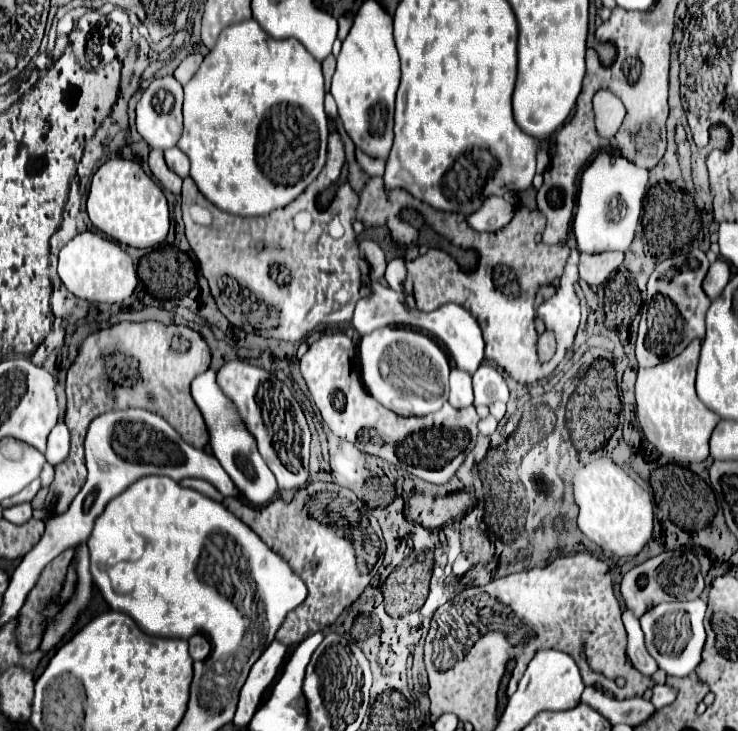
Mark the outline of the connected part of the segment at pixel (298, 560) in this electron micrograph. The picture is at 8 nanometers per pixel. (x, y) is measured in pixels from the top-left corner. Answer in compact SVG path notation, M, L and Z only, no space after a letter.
M299 489L291 503L285 503L283 499L275 499L273 503L265 505L263 509L255 509L253 505L247 505L239 497L227 497L223 505L235 513L243 523L247 523L269 547L277 549L279 555L283 555L293 569L303 577L307 583L309 595L299 605L299 609L291 611L287 615L287 621L281 625L277 633L277 641L285 647L297 645L305 639L305 635L323 631L325 627L333 625L335 619L349 609L365 591L371 577L363 577L357 569L357 557L351 541L343 535L337 535L331 527L321 525L319 521L311 519L307 513L307 497L309 489Z

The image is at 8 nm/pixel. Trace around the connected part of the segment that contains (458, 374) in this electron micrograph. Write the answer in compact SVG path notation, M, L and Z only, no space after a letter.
M451 369L449 377L451 393L449 393L449 403L457 409L461 407L471 407L473 405L473 389L471 389L471 375L461 369Z

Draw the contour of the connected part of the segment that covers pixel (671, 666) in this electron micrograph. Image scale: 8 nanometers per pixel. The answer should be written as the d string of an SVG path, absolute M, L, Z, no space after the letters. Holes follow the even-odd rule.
M695 599L687 603L661 603L655 609L649 609L641 617L641 629L645 633L647 651L667 675L685 677L691 671L695 671L695 667L701 663L701 651L705 645L705 629L703 629L705 611L707 603L703 599ZM677 617L679 617L679 627L677 627Z

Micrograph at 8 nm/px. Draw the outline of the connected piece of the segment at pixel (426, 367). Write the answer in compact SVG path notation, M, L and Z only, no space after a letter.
M383 327L363 335L359 341L359 361L361 379L367 391L381 405L399 415L427 415L427 405L431 405L431 401L447 397L447 385L443 385L443 381L449 377L449 357L429 335L421 331L405 327Z

